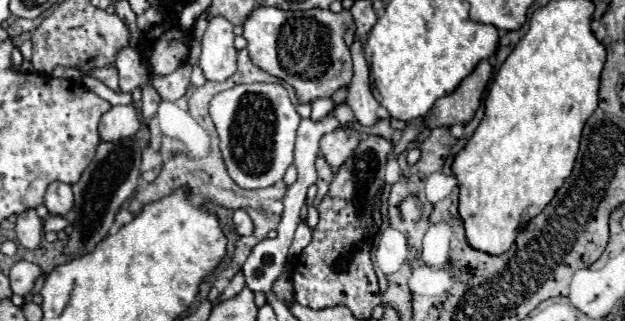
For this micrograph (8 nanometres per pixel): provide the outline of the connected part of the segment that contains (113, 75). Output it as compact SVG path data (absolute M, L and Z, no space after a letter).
M110 65L110 67L102 67L102 69L94 69L94 71L88 73L88 75L100 79L100 81L102 81L104 85L108 85L110 89L120 91L120 89L118 89L118 71L114 69L114 65Z

